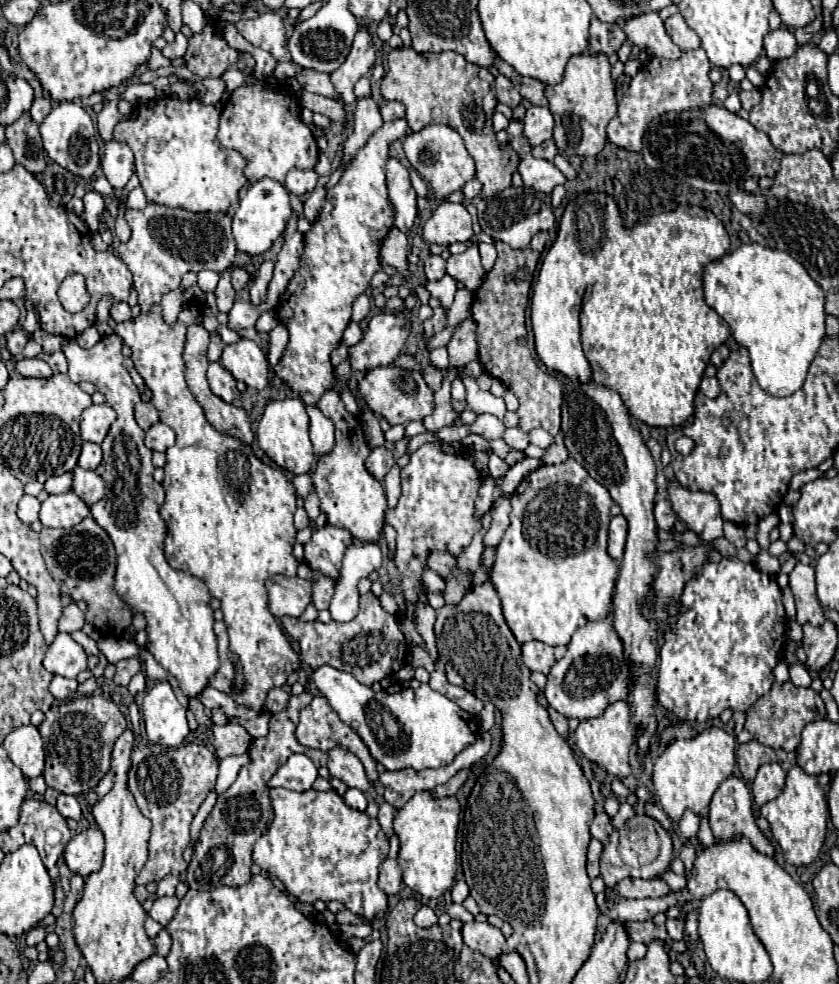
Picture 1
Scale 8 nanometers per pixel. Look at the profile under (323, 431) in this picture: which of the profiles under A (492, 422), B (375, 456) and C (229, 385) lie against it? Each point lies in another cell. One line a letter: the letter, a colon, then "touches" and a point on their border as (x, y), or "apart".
A: apart
B: apart
C: apart

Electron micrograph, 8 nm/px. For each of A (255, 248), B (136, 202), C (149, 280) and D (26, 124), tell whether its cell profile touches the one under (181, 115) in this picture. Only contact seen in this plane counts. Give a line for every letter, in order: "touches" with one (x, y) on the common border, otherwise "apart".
A: touches (238, 198)
B: touches (144, 193)
C: touches (188, 209)
D: apart

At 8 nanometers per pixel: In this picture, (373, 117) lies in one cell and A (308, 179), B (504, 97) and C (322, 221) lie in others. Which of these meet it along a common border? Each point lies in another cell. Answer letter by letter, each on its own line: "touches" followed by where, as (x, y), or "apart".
A: apart
B: apart
C: touches (365, 144)

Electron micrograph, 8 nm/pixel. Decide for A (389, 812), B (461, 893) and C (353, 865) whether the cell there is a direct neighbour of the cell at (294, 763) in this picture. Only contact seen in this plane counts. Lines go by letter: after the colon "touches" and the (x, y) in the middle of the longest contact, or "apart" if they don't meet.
A: apart
B: apart
C: touches (291, 789)

